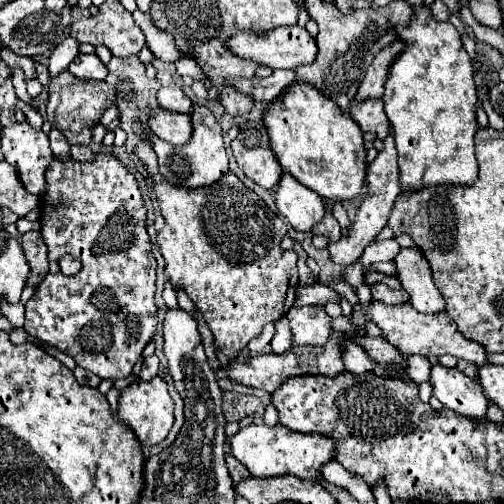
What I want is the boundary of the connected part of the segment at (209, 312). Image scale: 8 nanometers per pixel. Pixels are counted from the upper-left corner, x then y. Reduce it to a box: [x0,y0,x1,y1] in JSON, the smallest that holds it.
[135,140,299,350]

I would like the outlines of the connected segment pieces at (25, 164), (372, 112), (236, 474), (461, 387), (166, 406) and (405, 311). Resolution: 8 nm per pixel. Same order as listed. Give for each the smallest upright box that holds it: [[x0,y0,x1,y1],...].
[[1,122,55,196],[351,100,391,140],[225,452,249,482],[429,364,487,418],[119,376,175,448],[345,302,487,366]]

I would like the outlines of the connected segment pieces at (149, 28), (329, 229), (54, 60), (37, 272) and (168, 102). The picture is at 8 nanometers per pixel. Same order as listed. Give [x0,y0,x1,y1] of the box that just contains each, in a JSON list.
[[133,10,185,62],[311,200,341,242],[49,38,79,76],[21,232,49,288],[157,84,193,114]]

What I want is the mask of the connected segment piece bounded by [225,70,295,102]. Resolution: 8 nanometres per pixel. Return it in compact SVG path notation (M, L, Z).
M273 70L269 78L255 78L255 80L225 80L225 84L233 84L233 88L239 88L239 92L245 92L247 96L253 96L257 102L269 102L277 98L287 84L295 80L293 70Z

